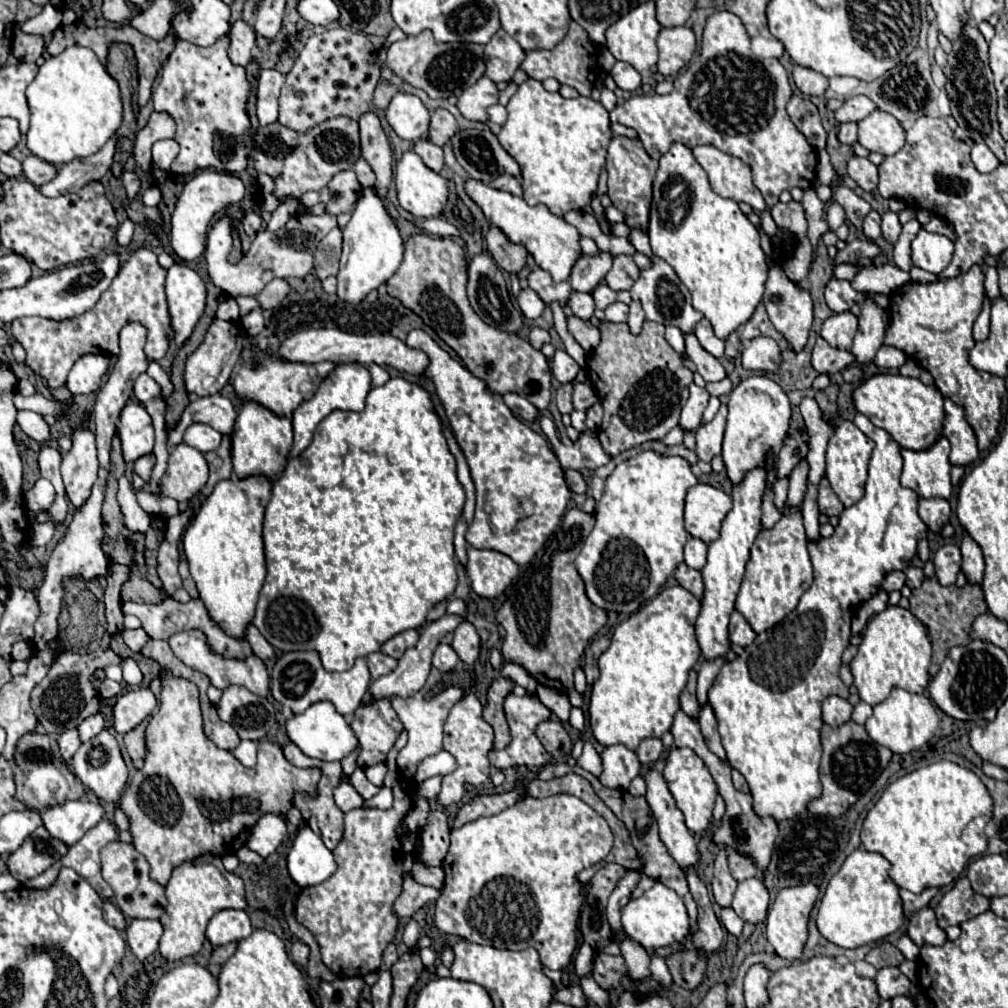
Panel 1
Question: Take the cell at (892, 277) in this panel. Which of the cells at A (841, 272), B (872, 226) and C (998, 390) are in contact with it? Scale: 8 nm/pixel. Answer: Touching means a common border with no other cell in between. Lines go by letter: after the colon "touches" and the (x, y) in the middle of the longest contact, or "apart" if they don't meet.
A: touches (858, 272)
B: apart
C: touches (899, 286)

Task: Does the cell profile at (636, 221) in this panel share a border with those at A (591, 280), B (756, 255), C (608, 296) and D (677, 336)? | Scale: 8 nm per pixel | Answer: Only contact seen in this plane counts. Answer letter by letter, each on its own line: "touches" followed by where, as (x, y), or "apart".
A: apart
B: touches (652, 195)
C: apart
D: apart

